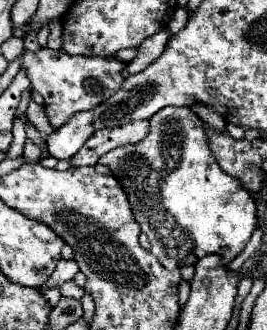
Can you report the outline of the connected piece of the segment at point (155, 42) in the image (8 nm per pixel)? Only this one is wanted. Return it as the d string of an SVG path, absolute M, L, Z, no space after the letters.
M162 28L160 32L156 32L154 36L150 36L150 38L146 38L144 42L142 42L142 46L138 48L138 56L132 60L132 62L128 62L126 64L126 68L124 68L124 78L126 76L130 76L132 72L134 74L138 74L140 70L144 70L150 62L154 62L160 54L162 54L162 50L164 50L164 46L166 46L166 42L168 42L168 28Z

